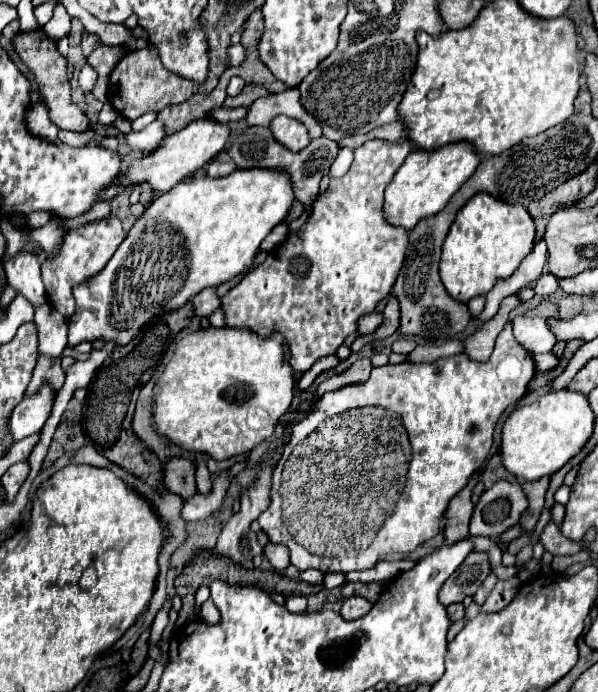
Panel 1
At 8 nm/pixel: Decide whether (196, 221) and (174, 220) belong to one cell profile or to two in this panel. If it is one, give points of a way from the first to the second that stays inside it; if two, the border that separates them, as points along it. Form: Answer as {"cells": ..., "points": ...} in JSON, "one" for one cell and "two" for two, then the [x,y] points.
{"cells":"one","points":[[186,225]]}

